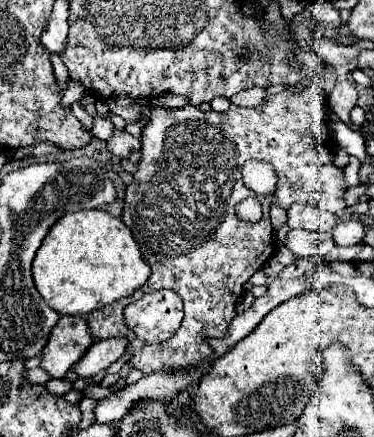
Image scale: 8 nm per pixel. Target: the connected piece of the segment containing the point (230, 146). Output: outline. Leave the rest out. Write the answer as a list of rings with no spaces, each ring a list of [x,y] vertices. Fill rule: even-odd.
[[[289,86],[285,88],[283,92],[279,94],[273,94],[273,96],[265,96],[265,100],[257,106],[257,108],[241,108],[241,106],[235,106],[231,104],[231,108],[227,112],[215,112],[215,110],[209,110],[209,112],[203,112],[199,106],[185,106],[185,108],[179,108],[179,110],[173,110],[173,108],[153,108],[151,114],[149,114],[149,122],[145,124],[143,128],[143,138],[141,138],[143,146],[141,146],[141,162],[139,162],[139,170],[133,174],[133,184],[127,186],[127,204],[123,208],[123,222],[131,228],[135,240],[141,244],[141,252],[145,256],[145,260],[149,262],[151,266],[151,280],[139,288],[139,292],[135,292],[133,296],[127,296],[123,300],[117,300],[115,304],[107,304],[95,312],[91,312],[87,316],[87,324],[89,324],[89,330],[93,334],[93,338],[101,340],[101,338],[111,338],[111,336],[127,336],[129,340],[129,350],[133,352],[133,360],[131,364],[141,370],[143,374],[147,372],[155,372],[155,368],[177,368],[179,364],[195,364],[195,360],[203,360],[203,356],[209,356],[211,354],[211,348],[207,346],[207,336],[223,336],[223,328],[227,328],[227,324],[235,318],[235,304],[237,300],[241,298],[243,294],[243,284],[259,270],[265,266],[265,262],[273,256],[273,250],[275,250],[275,238],[273,238],[273,226],[271,226],[271,220],[269,220],[269,208],[271,204],[279,204],[281,208],[289,210],[291,204],[295,202],[311,202],[311,204],[317,204],[329,212],[339,212],[343,210],[347,204],[345,204],[345,192],[347,192],[347,182],[343,178],[343,170],[337,168],[333,164],[333,134],[329,130],[329,118],[327,118],[327,96],[323,90],[313,90],[313,92],[303,92],[301,96],[295,94],[295,88]],[[247,160],[265,160],[273,166],[277,166],[277,190],[271,194],[271,196],[259,196],[255,194],[253,190],[249,190],[243,180],[241,180],[241,168]],[[249,196],[257,196],[259,202],[263,204],[263,218],[257,222],[257,224],[249,224],[249,222],[243,222],[235,216],[235,204],[241,202],[243,198],[249,198]],[[155,288],[169,288],[169,290],[175,290],[179,294],[179,298],[185,302],[185,318],[183,318],[183,324],[181,328],[165,342],[159,344],[159,348],[155,348],[153,344],[147,344],[143,340],[137,340],[137,336],[127,328],[125,324],[125,318],[123,318],[123,310],[127,304],[131,304],[133,300],[139,300],[145,292],[151,292]]]

